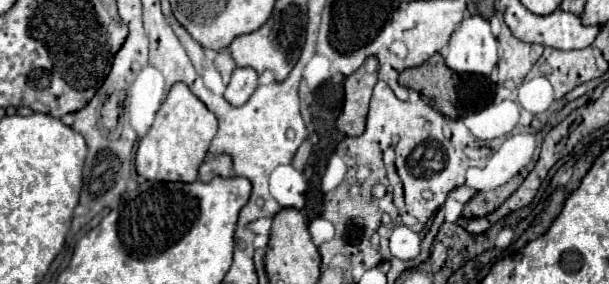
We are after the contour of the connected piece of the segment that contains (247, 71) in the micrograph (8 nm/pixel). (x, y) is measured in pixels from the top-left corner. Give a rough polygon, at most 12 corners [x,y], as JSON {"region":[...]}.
{"region":[[236,68],[224,92],[232,106],[242,106],[258,88],[252,68]]}

